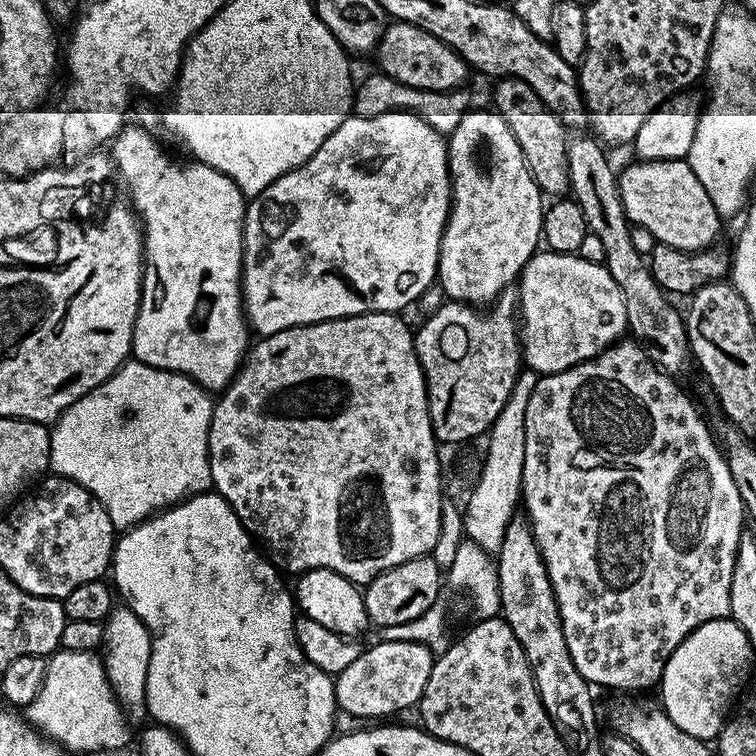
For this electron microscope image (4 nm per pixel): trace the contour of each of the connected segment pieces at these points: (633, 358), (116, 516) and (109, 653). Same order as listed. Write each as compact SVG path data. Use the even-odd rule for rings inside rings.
M621 338L616 343L611 344L605 352L597 354L593 360L582 362L573 368L567 368L561 372L555 372L552 376L540 376L537 379L534 390L530 394L530 402L526 402L526 462L522 470L522 508L526 513L526 519L532 526L532 533L538 542L538 550L542 554L542 558L546 562L546 570L548 577L552 583L554 590L554 598L556 606L560 611L562 620L562 634L566 636L566 650L570 650L570 658L574 662L574 666L578 666L578 674L582 674L582 678L586 678L589 684L604 688L625 688L628 692L636 692L639 688L648 688L659 685L663 678L663 668L667 664L667 660L671 658L680 643L687 638L696 628L702 626L706 622L714 619L722 619L727 617L732 611L730 606L730 582L734 578L734 566L736 565L736 555L738 554L738 546L740 538L745 531L746 513L744 511L744 503L738 494L738 486L734 486L734 478L730 478L730 470L728 463L724 461L723 451L718 443L717 437L714 435L713 429L708 428L706 421L700 417L698 409L692 405L692 400L675 384L673 377L669 373L664 372L652 361L647 354L641 350L640 345L631 338Z
M135 358L129 359L110 379L78 398L78 402L69 406L55 421L50 432L51 471L92 492L110 514L117 530L130 529L149 516L212 488L208 435L213 407L213 397L189 376L152 368Z
M127 606L113 607L108 619L103 621L104 642L102 645L102 659L108 681L116 692L116 699L121 708L133 721L145 719L148 716L146 698L146 678L150 670L152 657L152 639L141 620L130 611Z

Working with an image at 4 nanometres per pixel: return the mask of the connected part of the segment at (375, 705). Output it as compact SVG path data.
M381 639L380 644L373 648L365 647L346 670L335 673L336 682L336 706L337 709L348 711L354 717L384 716L380 718L392 718L395 712L404 712L407 708L415 709L420 703L422 694L426 690L426 682L430 682L430 670L434 653L431 648L418 642L402 642L401 640Z

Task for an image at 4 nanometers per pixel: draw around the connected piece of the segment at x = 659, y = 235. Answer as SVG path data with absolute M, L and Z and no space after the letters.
M642 160L619 173L620 197L629 221L635 227L650 230L661 244L683 252L701 252L717 243L722 217L716 213L706 186L698 182L698 174L682 160Z

